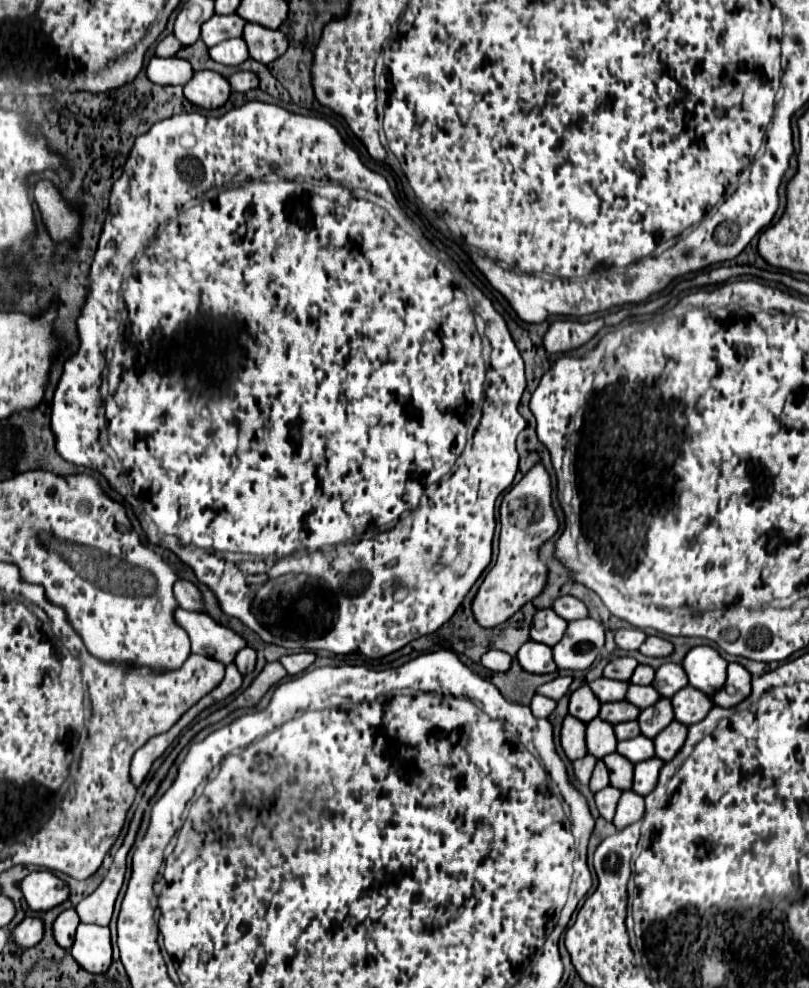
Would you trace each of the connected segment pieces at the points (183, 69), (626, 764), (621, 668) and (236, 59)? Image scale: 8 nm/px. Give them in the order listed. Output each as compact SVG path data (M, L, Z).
M153 56L147 66L147 78L153 84L161 84L161 86L169 86L169 84L183 86L183 84L187 84L187 80L191 80L191 76L193 76L191 64L177 56L173 56L173 58Z
M617 752L613 754L607 754L603 758L603 762L607 764L609 768L609 776L611 776L611 786L619 788L619 790L629 790L631 784L633 784L633 764L619 756Z
M615 656L615 658L611 658L609 664L605 666L603 676L605 676L605 678L611 678L611 680L629 682L635 666L637 666L637 660L635 660L635 658L631 658L631 656Z
M229 38L223 40L221 44L209 48L209 54L215 62L227 64L227 66L239 66L241 62L245 62L249 58L247 52L247 44L243 38Z

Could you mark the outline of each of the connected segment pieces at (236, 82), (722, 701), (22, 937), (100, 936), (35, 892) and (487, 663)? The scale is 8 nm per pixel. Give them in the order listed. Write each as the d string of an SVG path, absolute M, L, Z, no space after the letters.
M247 70L235 72L227 80L229 80L233 92L247 92L247 90L253 90L253 88L259 86L259 78L253 72L247 72Z
M729 664L727 668L727 680L723 684L723 688L719 692L715 692L711 696L711 700L717 706L735 706L741 700L745 700L745 696L751 692L751 676L749 672L741 666L741 664Z
M25 918L9 934L19 948L31 948L43 938L43 922L39 918Z
M79 924L71 956L89 972L105 972L111 966L111 936L107 926Z
M47 870L33 872L21 882L21 892L31 910L51 910L69 896L69 888L63 880Z
M489 650L481 656L481 664L493 672L505 672L511 666L511 656L507 656L507 652Z

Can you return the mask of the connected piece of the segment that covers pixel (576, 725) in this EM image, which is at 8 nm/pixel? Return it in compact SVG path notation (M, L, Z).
M565 716L561 728L561 746L565 756L573 762L587 754L585 748L585 722L575 720L573 716Z

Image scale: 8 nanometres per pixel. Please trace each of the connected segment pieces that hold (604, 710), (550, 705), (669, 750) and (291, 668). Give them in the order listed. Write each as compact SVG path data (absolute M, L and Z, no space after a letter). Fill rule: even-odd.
M623 700L623 702L609 702L609 704L601 704L599 710L599 718L609 722L609 724L619 724L619 722L627 722L627 720L635 720L639 716L639 708L633 706L631 702Z
M541 694L533 696L533 700L531 700L531 712L533 712L535 718L547 718L553 710L555 710L555 700L551 700L547 696L541 696Z
M673 720L665 730L661 730L653 738L653 742L655 742L655 756L661 758L663 762L671 760L679 752L679 748L683 746L685 738L687 738L687 726L683 726L683 724Z
M299 652L299 654L289 654L289 656L281 656L279 662L283 664L283 668L287 670L287 674L299 674L305 668L309 668L309 664L315 660L313 652Z

